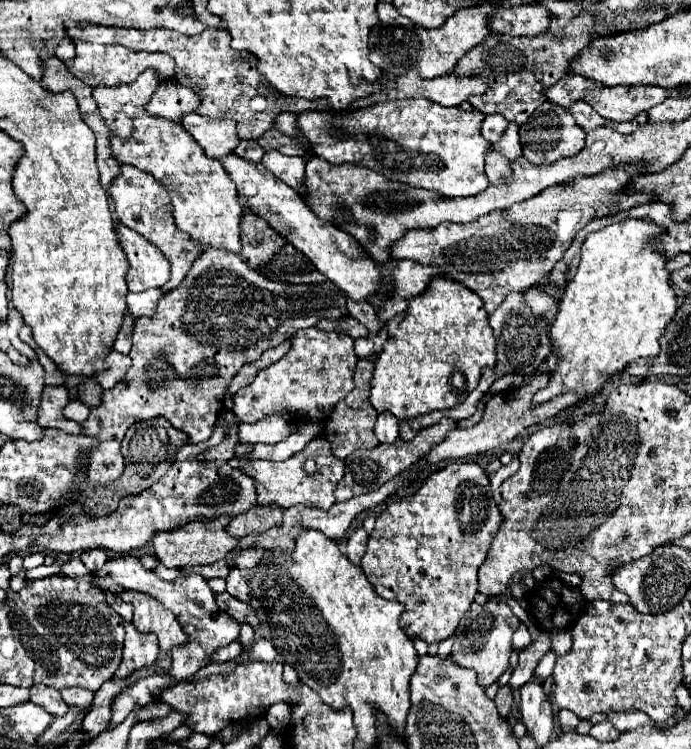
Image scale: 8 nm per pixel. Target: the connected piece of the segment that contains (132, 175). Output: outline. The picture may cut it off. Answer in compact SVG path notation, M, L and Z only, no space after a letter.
M122 166L122 174L110 186L110 194L114 200L114 210L116 210L118 220L130 230L148 238L158 248L162 248L162 252L170 258L172 276L168 284L162 286L162 290L170 292L178 288L184 276L188 274L190 266L194 264L194 258L202 254L202 248L194 246L194 240L190 240L190 234L182 234L174 226L174 218L170 214L170 194L166 194L166 188L156 178L152 178L152 174L146 174L138 170L136 166Z

